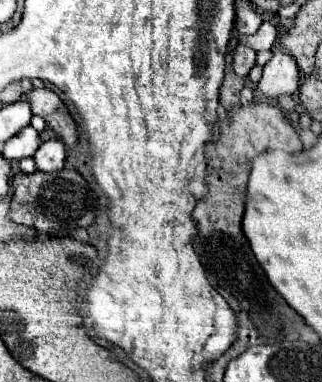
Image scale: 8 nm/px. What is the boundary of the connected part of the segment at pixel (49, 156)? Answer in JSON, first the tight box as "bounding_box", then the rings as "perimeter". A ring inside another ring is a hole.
{"bounding_box":[34,139,66,173],"perimeter":[[[50,139],[44,141],[38,151],[34,153],[34,161],[36,167],[40,171],[52,173],[52,171],[60,171],[64,167],[64,159],[66,159],[66,147],[60,139]]]}

